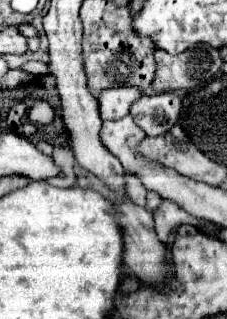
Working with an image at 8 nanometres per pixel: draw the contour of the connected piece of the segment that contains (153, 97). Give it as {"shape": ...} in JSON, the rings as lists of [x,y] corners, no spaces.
{"shape":[[[177,92],[143,94],[131,106],[131,116],[147,136],[161,136],[179,120],[181,106],[183,100]]]}

